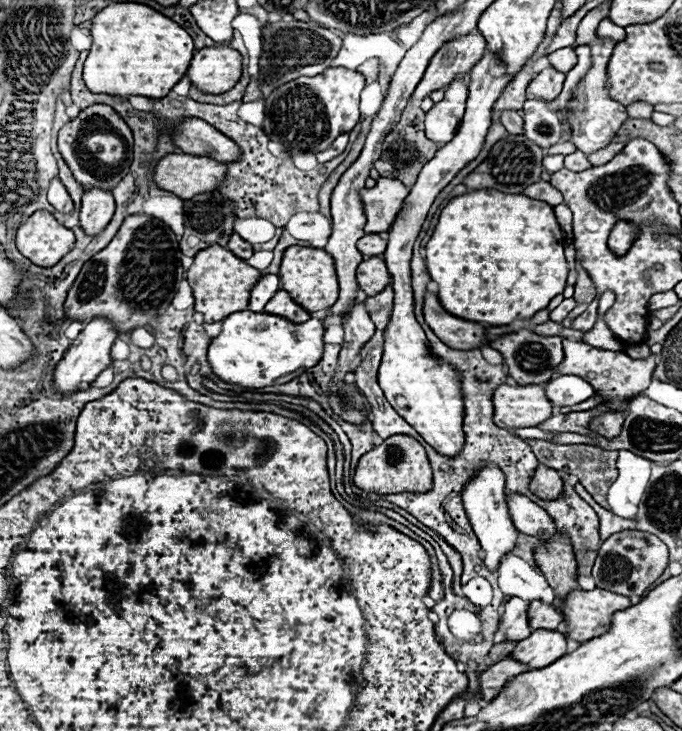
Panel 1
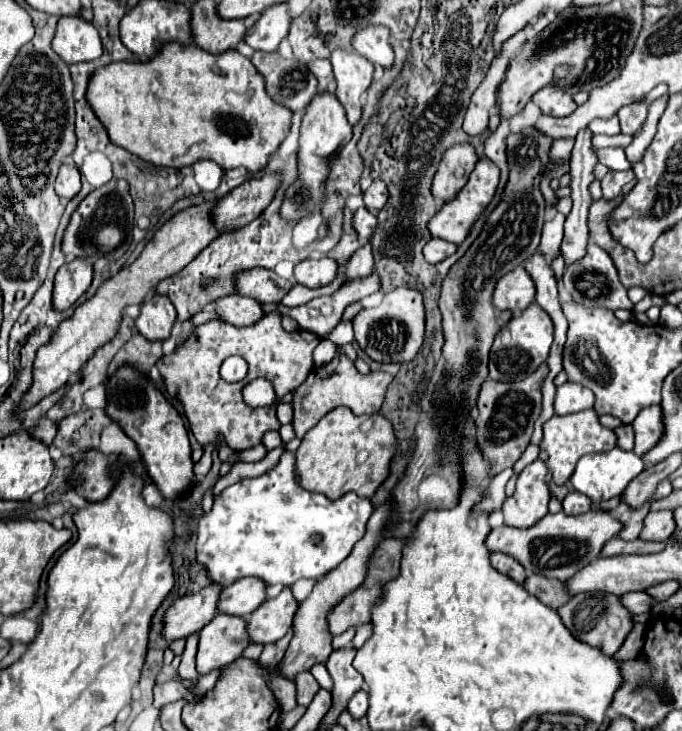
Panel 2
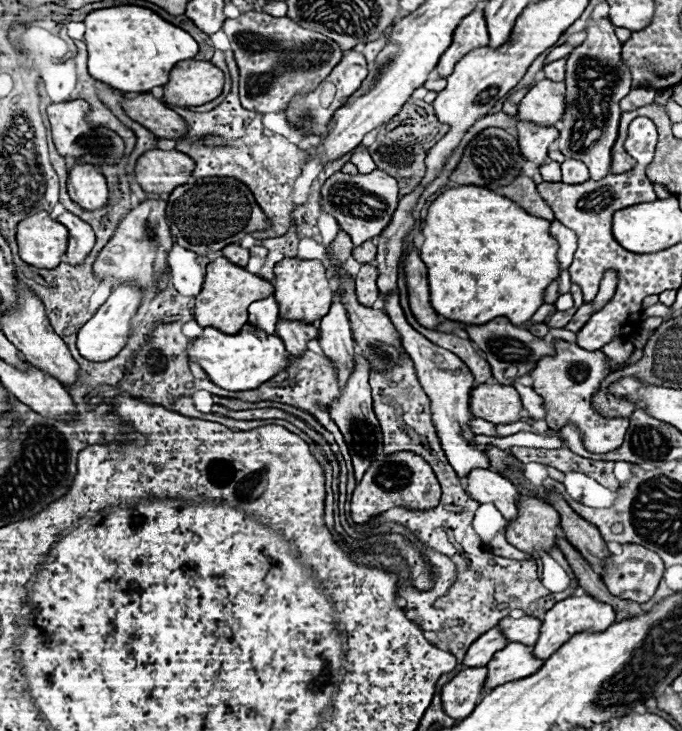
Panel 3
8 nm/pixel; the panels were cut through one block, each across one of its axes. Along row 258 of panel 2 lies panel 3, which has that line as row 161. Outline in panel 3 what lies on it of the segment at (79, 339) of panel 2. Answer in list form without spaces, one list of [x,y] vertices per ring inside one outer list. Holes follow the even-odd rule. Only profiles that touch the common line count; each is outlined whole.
[[[154,148],[138,158],[134,166],[134,178],[144,192],[170,194],[170,190],[188,182],[192,170],[194,162],[186,154]]]

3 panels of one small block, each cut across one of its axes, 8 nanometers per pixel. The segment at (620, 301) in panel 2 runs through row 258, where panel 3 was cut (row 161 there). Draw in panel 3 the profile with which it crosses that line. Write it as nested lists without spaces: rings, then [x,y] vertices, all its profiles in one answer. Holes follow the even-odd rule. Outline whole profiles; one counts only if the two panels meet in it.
[[[608,18],[586,28],[586,40],[568,56],[566,66],[566,112],[560,122],[558,150],[566,158],[580,160],[588,166],[592,180],[602,180],[610,174],[612,146],[618,136],[620,106],[618,102],[630,92],[630,70],[622,60],[622,42],[614,34]]]

